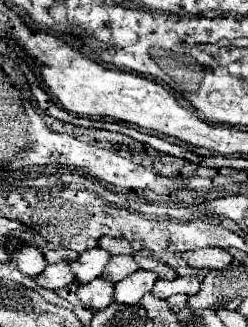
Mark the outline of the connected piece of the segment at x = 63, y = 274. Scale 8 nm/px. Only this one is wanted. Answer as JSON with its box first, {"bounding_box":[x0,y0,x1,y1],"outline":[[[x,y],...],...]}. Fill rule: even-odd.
{"bounding_box":[36,262,76,290],"outline":[[[66,262],[46,266],[46,270],[36,278],[36,282],[38,282],[42,288],[50,288],[50,290],[64,288],[64,286],[72,284],[74,280],[76,280],[76,278],[74,278],[74,272],[70,270],[70,266],[68,266]]]}

